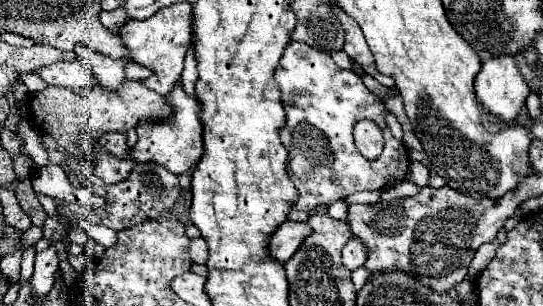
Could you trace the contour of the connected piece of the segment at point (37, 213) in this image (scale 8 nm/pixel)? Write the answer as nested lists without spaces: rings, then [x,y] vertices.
[[[28,178],[18,182],[18,186],[16,186],[16,198],[18,198],[22,210],[30,216],[32,226],[42,226],[44,220],[46,220],[46,212],[44,212],[40,200],[36,198],[36,194],[34,194]]]

